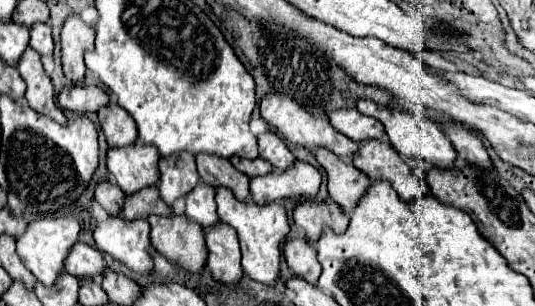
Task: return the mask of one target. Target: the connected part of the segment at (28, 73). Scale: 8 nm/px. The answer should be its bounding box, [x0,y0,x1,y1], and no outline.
[17,47,67,125]

